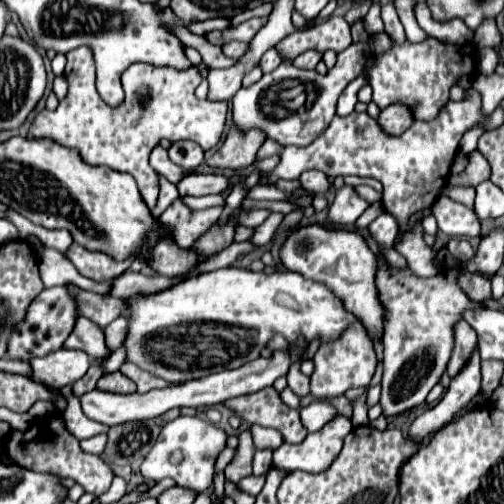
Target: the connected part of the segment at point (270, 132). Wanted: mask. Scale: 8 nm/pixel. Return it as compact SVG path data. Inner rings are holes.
M357 42L343 50L337 58L335 68L327 76L315 70L301 70L293 64L279 64L273 72L263 74L263 78L249 88L241 88L231 100L233 124L241 130L261 130L267 138L279 142L281 146L307 146L313 142L333 120L335 104L343 86L363 74L365 60L369 56L369 44Z

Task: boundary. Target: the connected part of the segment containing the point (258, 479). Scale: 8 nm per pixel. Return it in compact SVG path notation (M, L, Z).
M261 474L261 476L247 476L247 478L243 478L241 482L239 482L239 486L241 486L241 490L243 492L247 492L247 494L251 494L251 496L257 496L259 492L261 492L261 488L263 488L263 484L265 484L265 476L267 474Z

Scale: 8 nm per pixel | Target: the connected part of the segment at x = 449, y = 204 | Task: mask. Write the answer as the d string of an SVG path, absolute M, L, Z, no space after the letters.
M441 196L435 206L433 214L437 218L439 230L443 230L447 236L477 236L481 238L481 226L479 218L473 208L467 208L459 202L453 202L445 196Z

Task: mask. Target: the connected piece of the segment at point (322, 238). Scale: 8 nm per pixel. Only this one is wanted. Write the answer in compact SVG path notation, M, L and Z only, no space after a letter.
M321 222L299 226L287 234L279 250L279 258L287 270L299 272L309 280L317 280L325 286L331 286L333 294L343 300L345 308L351 310L363 322L371 338L379 338L383 334L383 308L375 288L377 256L369 250L361 234L343 228L327 228Z

